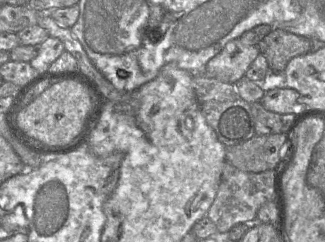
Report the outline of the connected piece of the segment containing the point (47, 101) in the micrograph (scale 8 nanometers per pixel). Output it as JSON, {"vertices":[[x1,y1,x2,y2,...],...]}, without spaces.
{"vertices":[[63,80,39,93,17,116,19,127,49,145,63,145,76,138,95,111,94,94,87,83]]}

